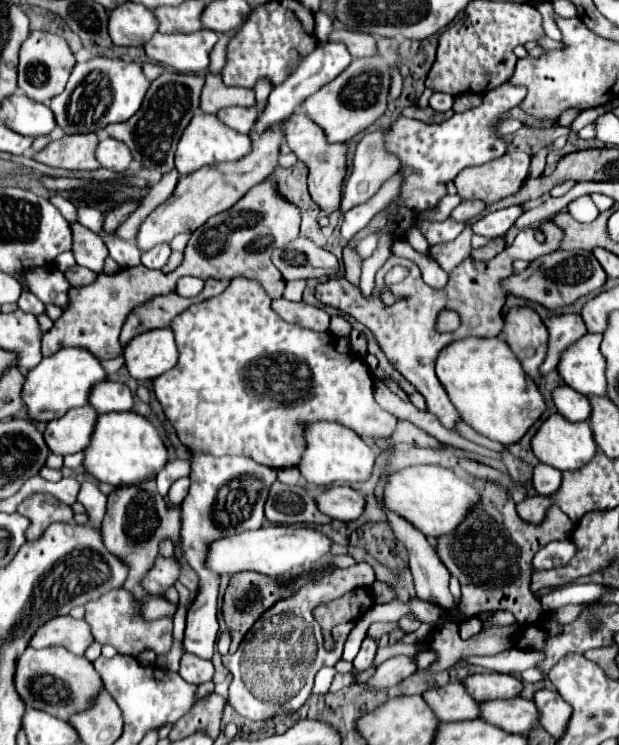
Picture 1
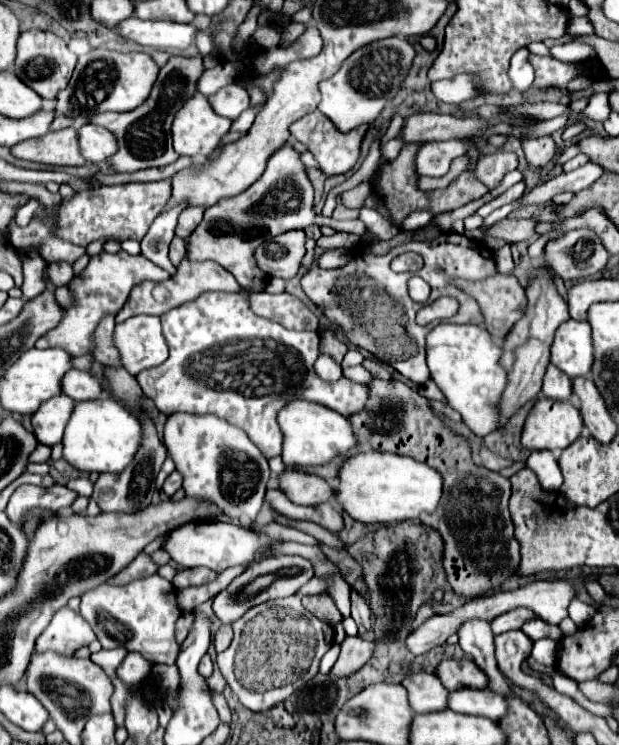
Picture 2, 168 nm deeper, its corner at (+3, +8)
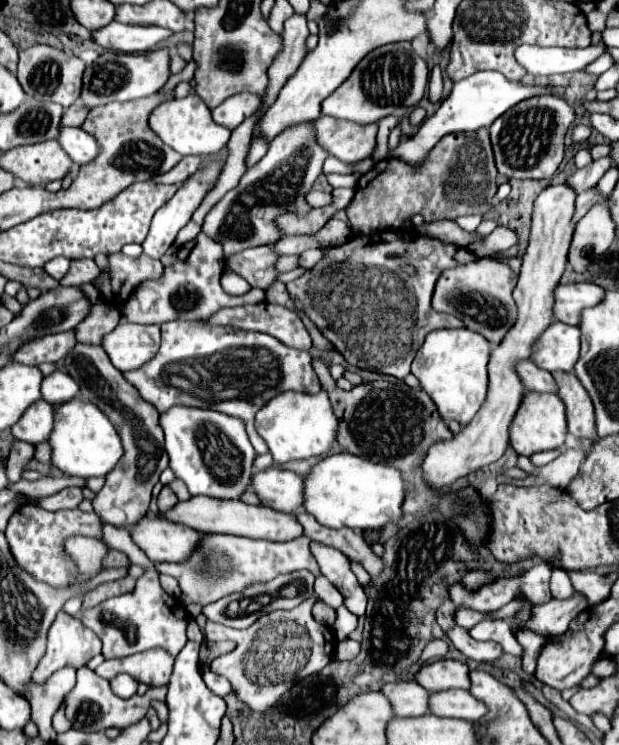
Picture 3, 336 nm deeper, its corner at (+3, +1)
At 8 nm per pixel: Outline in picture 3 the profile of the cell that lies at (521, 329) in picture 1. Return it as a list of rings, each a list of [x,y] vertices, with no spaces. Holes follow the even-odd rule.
[[[481,257],[473,263],[465,263],[443,271],[435,285],[433,307],[435,311],[451,313],[457,319],[463,319],[467,329],[483,335],[491,345],[497,345],[517,319],[517,305],[511,295],[515,283],[517,275],[511,271],[507,263],[493,257]]]

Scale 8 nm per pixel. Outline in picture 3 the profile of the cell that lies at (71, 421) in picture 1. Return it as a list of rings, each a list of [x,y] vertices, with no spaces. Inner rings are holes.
[[[39,399],[23,413],[23,419],[11,427],[11,433],[19,441],[27,441],[31,445],[39,445],[49,439],[53,429],[53,405]]]

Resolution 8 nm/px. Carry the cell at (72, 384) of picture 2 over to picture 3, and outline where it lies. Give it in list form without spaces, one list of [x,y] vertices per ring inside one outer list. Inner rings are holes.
[[[55,371],[55,373],[43,377],[41,391],[43,391],[43,399],[47,403],[59,405],[59,403],[65,403],[69,399],[75,399],[79,387],[65,371]]]

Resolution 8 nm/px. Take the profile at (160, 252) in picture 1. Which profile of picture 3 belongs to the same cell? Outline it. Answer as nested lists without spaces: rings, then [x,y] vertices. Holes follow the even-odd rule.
[[[209,163],[205,169],[197,171],[197,173],[175,193],[175,197],[155,213],[155,217],[153,217],[153,221],[151,221],[151,229],[149,229],[149,233],[147,233],[145,241],[143,241],[143,253],[145,253],[145,255],[149,255],[151,259],[161,259],[161,257],[165,255],[165,251],[167,251],[167,249],[171,247],[171,243],[175,241],[177,233],[191,221],[193,211],[199,207],[199,203],[203,201],[203,197],[207,195],[207,191],[213,187],[213,183],[217,181],[219,173],[221,173],[221,165]]]

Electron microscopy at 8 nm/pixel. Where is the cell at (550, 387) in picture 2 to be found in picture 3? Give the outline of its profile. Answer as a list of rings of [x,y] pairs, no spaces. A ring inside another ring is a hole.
[[[523,361],[517,363],[517,371],[519,371],[519,379],[523,379],[523,387],[527,387],[527,391],[537,391],[537,393],[555,393],[555,379],[551,377],[551,373],[535,367],[533,361]]]

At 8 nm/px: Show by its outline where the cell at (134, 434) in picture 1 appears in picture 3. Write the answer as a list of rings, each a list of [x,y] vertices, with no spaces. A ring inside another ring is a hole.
[[[71,399],[55,405],[55,429],[51,431],[51,465],[65,475],[77,475],[83,479],[107,475],[123,455],[121,439],[107,419],[107,415],[87,401]]]

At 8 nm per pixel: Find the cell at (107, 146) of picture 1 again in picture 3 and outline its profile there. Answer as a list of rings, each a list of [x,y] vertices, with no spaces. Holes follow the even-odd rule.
[[[61,127],[57,141],[59,141],[59,145],[63,145],[63,151],[77,165],[93,161],[97,157],[97,153],[99,153],[99,145],[97,145],[95,137],[85,133],[79,127]]]

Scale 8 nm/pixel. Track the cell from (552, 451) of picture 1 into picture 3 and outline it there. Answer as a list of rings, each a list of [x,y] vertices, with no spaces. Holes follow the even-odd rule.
[[[529,393],[523,395],[523,403],[519,405],[519,411],[515,413],[515,419],[511,423],[511,435],[509,443],[511,447],[525,457],[531,457],[537,451],[549,451],[559,449],[565,443],[567,437],[567,419],[565,419],[565,405],[555,393]]]

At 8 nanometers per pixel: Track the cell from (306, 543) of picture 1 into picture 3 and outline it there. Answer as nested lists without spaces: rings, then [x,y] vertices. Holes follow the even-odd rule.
[[[149,511],[131,527],[131,539],[153,563],[179,563],[193,553],[201,533],[187,525],[165,521],[159,513]]]

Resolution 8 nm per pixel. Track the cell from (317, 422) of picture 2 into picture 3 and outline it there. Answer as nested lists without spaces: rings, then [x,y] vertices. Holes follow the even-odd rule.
[[[285,391],[283,395],[275,395],[275,399],[269,399],[259,409],[259,413],[255,415],[255,427],[259,435],[265,439],[269,453],[273,455],[273,461],[281,465],[287,461],[297,461],[327,453],[329,447],[335,443],[337,417],[333,415],[325,391],[321,391],[319,395]]]

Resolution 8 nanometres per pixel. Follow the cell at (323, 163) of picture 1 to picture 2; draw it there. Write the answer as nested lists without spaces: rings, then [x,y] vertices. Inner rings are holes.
[[[313,110],[311,114],[303,116],[301,120],[295,120],[295,122],[289,126],[291,136],[295,136],[299,142],[303,142],[303,144],[307,146],[307,150],[309,150],[309,152],[313,154],[313,158],[317,160],[319,170],[321,170],[321,174],[323,174],[325,178],[331,178],[331,176],[337,176],[337,174],[345,174],[345,172],[349,172],[349,170],[355,166],[355,162],[357,162],[357,158],[359,158],[359,146],[361,146],[361,140],[363,140],[363,136],[365,136],[367,128],[369,128],[369,126],[363,124],[363,126],[351,130],[351,132],[339,132],[339,130],[333,126],[333,122],[331,122],[327,116],[323,116],[319,110]]]

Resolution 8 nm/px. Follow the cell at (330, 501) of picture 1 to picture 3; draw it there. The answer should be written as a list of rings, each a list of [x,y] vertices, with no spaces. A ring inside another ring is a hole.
[[[269,467],[255,473],[251,485],[261,505],[283,513],[303,511],[303,481],[293,471]]]

